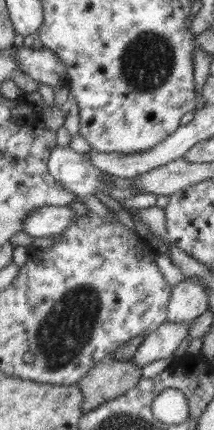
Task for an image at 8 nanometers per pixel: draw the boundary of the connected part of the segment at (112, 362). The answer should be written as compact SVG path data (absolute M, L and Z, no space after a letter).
M112 356L103 359L77 383L83 394L82 413L87 413L98 405L127 393L141 378L142 370L135 362L117 360Z

